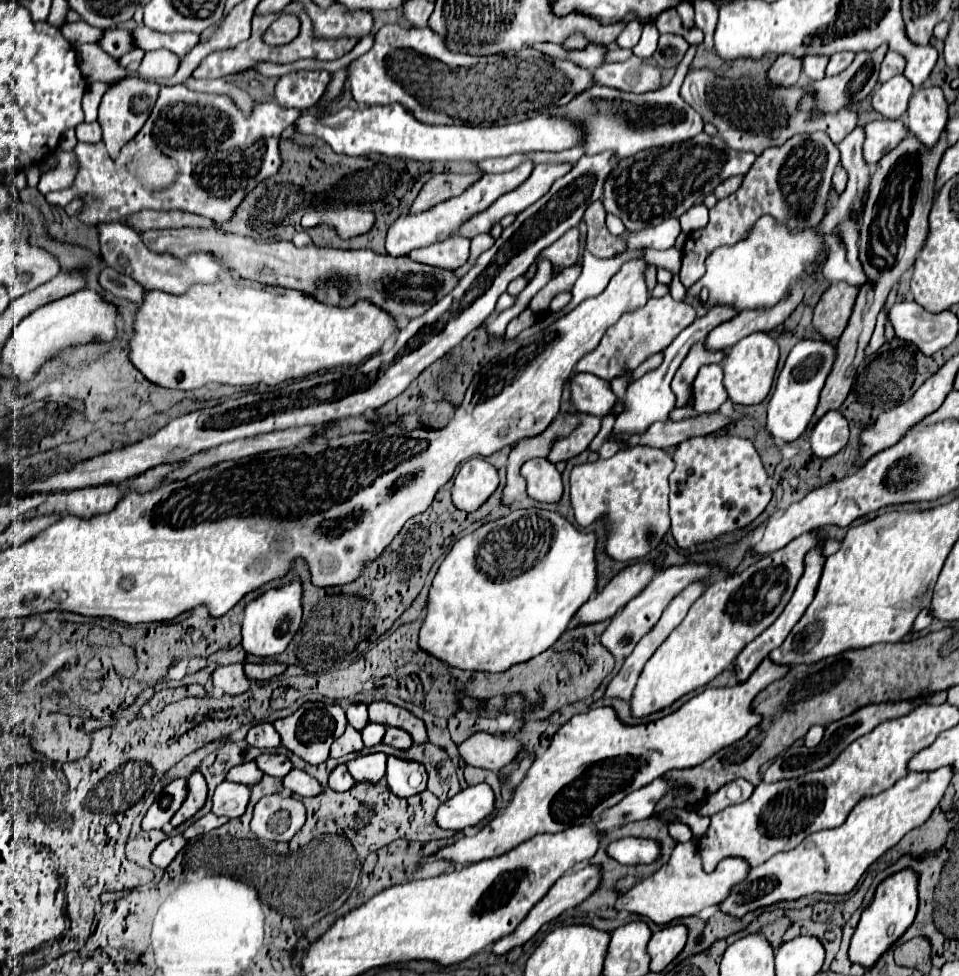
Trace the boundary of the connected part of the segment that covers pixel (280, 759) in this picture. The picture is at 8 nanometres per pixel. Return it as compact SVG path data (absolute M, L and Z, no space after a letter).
M264 753L256 759L256 763L266 775L272 775L276 779L284 779L292 769L290 759L286 755L278 755L278 753Z

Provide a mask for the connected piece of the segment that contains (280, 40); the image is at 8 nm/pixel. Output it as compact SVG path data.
M280 13L280 17L266 29L262 39L268 45L286 45L292 41L292 37L296 37L298 31L300 31L298 17L288 15L288 13Z

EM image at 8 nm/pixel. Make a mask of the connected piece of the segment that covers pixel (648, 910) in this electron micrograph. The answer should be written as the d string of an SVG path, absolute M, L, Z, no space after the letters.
M690 841L678 843L668 863L664 863L654 875L640 881L634 889L620 895L614 903L614 909L648 917L656 925L668 925L672 919L696 915L698 911L724 901L724 897L728 895L728 889L736 885L736 881L742 881L748 869L750 867L744 865L744 861L740 861L738 857L728 857L720 861L720 865L712 873L704 873L696 845L692 845Z

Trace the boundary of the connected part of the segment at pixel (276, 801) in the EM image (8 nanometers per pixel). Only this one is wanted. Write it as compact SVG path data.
M284 795L262 797L254 807L252 831L258 839L288 841L306 821L306 809L302 801Z

